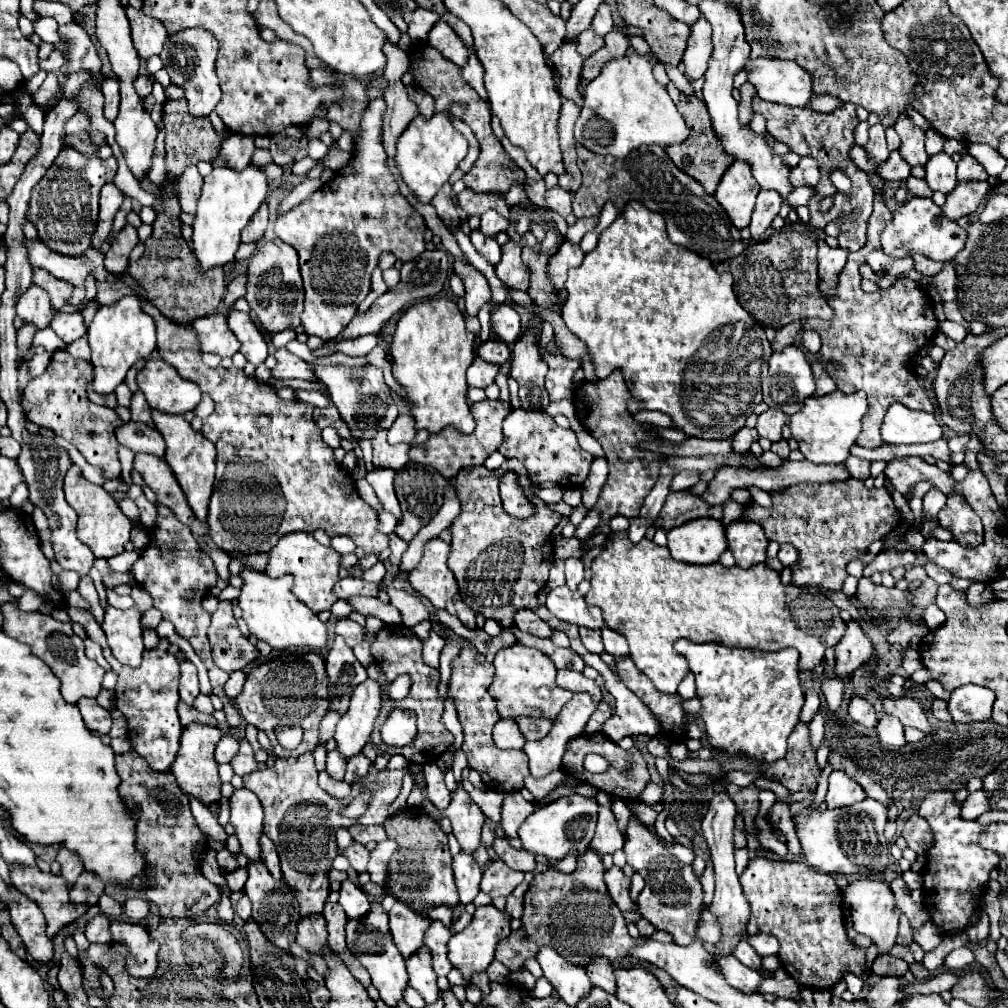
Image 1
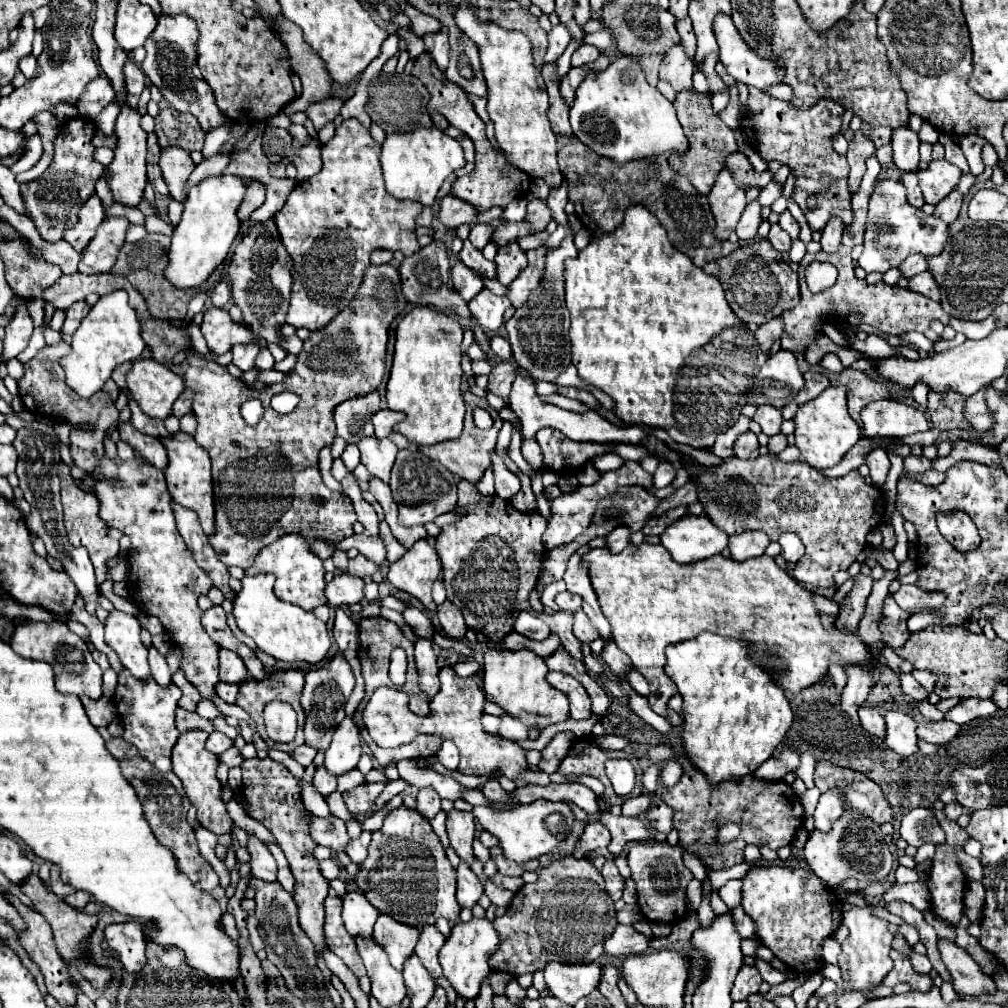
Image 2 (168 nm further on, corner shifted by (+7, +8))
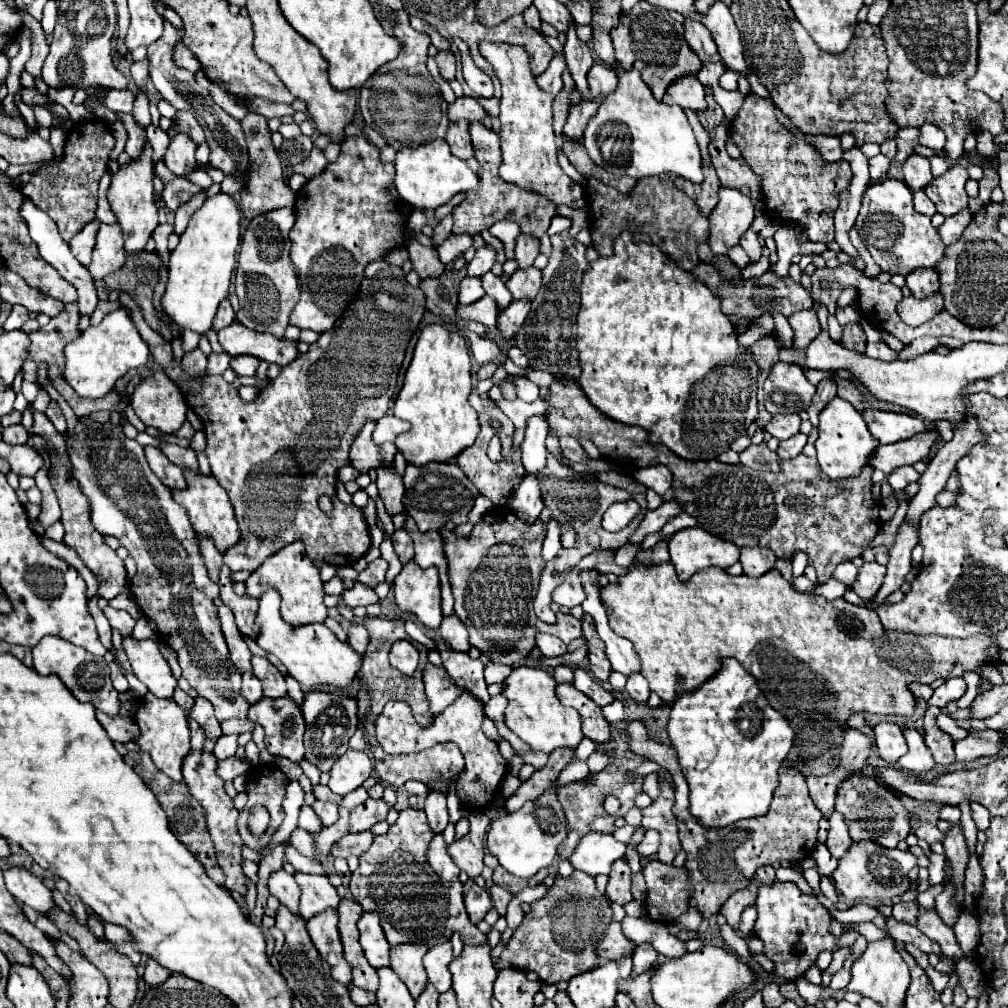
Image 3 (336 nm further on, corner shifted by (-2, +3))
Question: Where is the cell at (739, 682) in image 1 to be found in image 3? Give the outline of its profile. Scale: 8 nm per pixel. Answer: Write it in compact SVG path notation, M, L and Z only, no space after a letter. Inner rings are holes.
M722 658L720 668L694 690L682 690L672 706L668 736L678 752L682 772L690 784L690 812L706 828L720 828L742 818L766 814L772 792L778 786L778 770L794 744L794 728L782 712L772 708L758 688L756 678L748 674L734 658Z

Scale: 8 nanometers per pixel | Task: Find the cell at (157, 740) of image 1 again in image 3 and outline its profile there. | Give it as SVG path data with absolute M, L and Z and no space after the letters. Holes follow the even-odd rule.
M148 692L138 704L134 722L138 722L138 728L140 728L140 736L136 738L136 744L140 746L140 750L152 756L158 770L162 770L172 780L180 782L182 760L190 752L190 730L188 730L188 718L184 708L178 706L172 698L156 698L154 694Z

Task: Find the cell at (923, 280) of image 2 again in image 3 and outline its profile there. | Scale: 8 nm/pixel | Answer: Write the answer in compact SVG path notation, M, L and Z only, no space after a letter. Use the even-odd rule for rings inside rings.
M936 292L936 294L926 296L926 298L916 298L916 296L904 298L898 304L898 314L910 326L918 326L918 324L930 320L942 308L944 308L944 298L942 298L940 292Z

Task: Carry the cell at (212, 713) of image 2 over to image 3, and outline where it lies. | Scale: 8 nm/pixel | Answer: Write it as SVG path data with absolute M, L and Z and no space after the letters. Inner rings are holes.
M230 718L230 720L222 720L220 722L222 734L244 734L244 732L252 732L254 726L256 726L256 722L238 720L238 718Z

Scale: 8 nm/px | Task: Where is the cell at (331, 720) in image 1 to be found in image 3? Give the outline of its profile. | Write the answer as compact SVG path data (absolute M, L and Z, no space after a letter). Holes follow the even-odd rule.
M304 758L304 760L300 760L298 764L300 764L300 768L304 770L304 774L310 778L310 782L312 784L318 784L318 778L320 778L321 774L320 770L318 770L318 766L314 766L314 764L312 764L312 762L308 762L306 758Z

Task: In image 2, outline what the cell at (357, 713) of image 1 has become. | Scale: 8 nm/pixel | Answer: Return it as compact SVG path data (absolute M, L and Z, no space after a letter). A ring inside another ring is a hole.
M345 717L345 721L341 721L341 725L335 729L333 741L325 751L325 769L329 769L329 773L339 777L355 769L361 755L363 747L361 747L359 729L353 717Z

